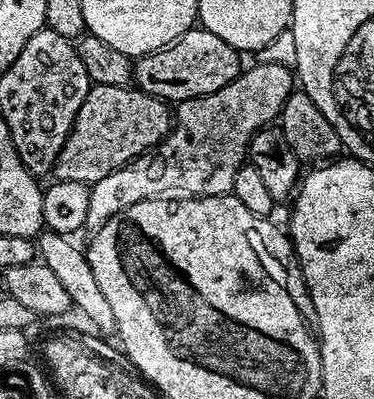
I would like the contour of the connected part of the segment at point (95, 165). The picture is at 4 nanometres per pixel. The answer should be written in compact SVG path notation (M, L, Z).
M94 85L87 92L85 102L81 102L81 110L77 110L77 118L73 122L71 133L65 138L65 146L61 146L61 154L57 154L54 179L81 182L88 186L96 184L98 180L105 178L105 174L117 170L122 164L130 164L143 152L152 151L170 132L172 123L172 109L158 96L150 96L148 92L135 86Z

